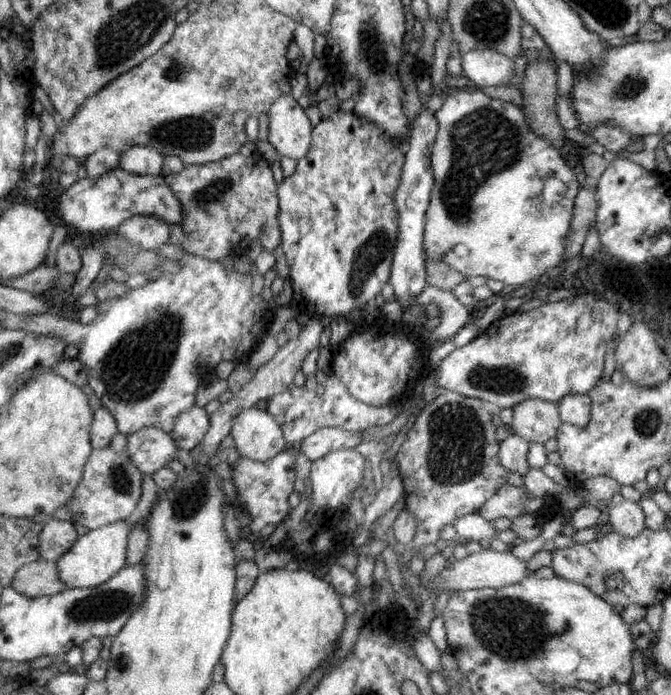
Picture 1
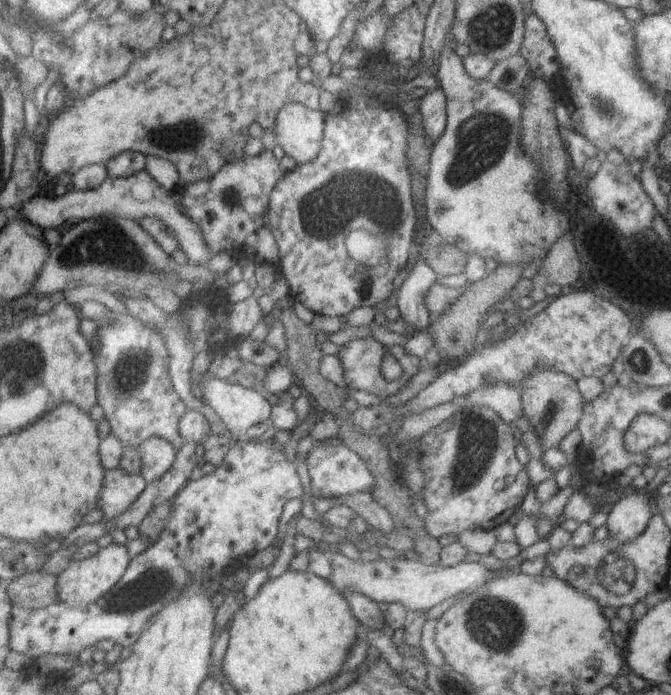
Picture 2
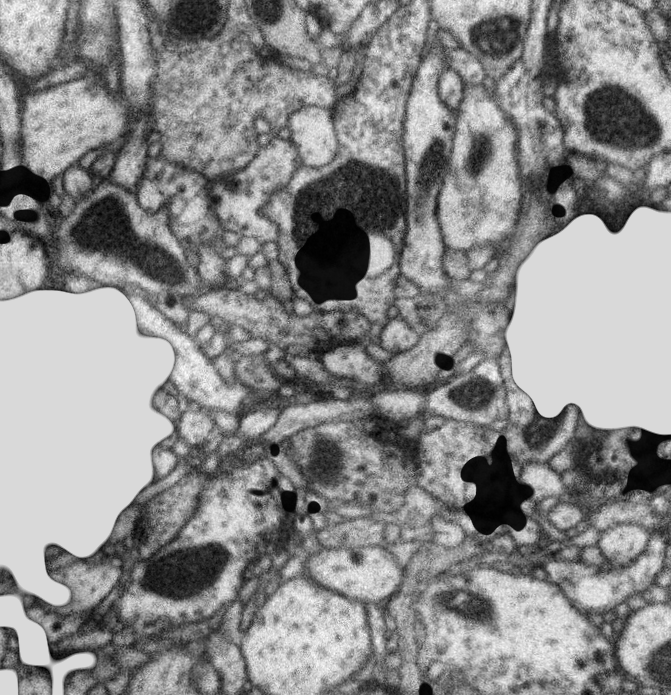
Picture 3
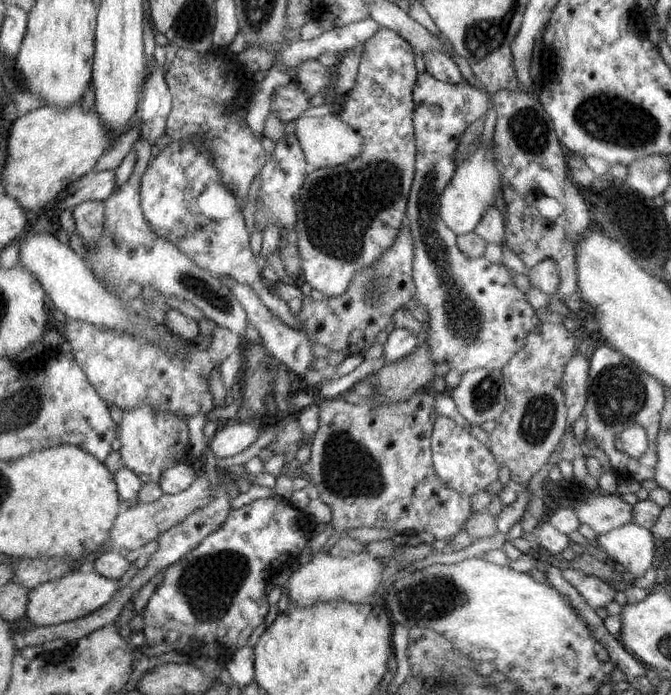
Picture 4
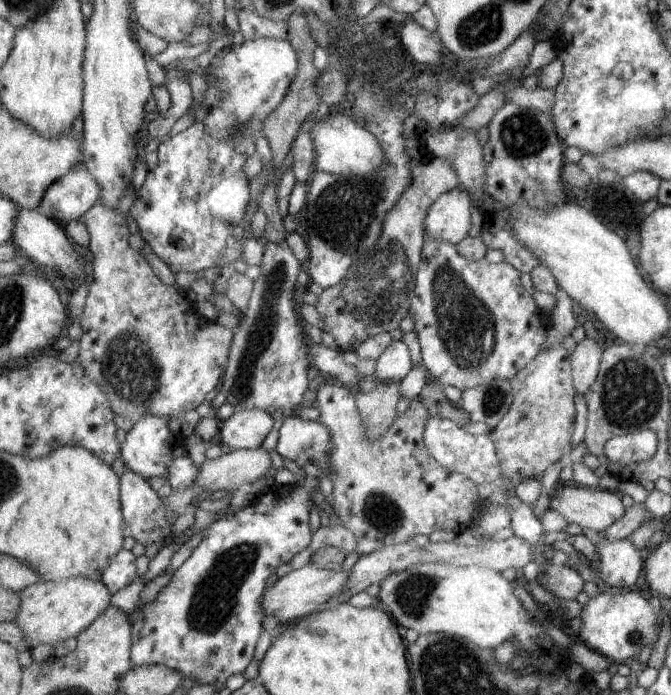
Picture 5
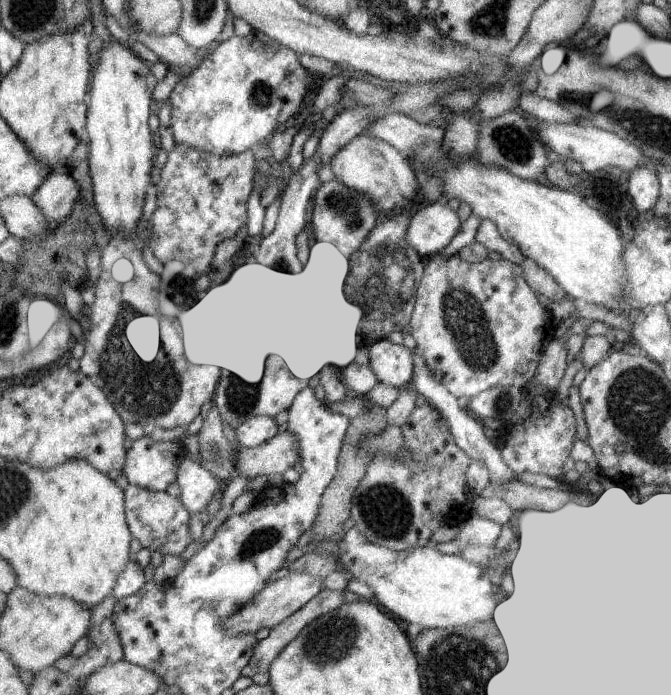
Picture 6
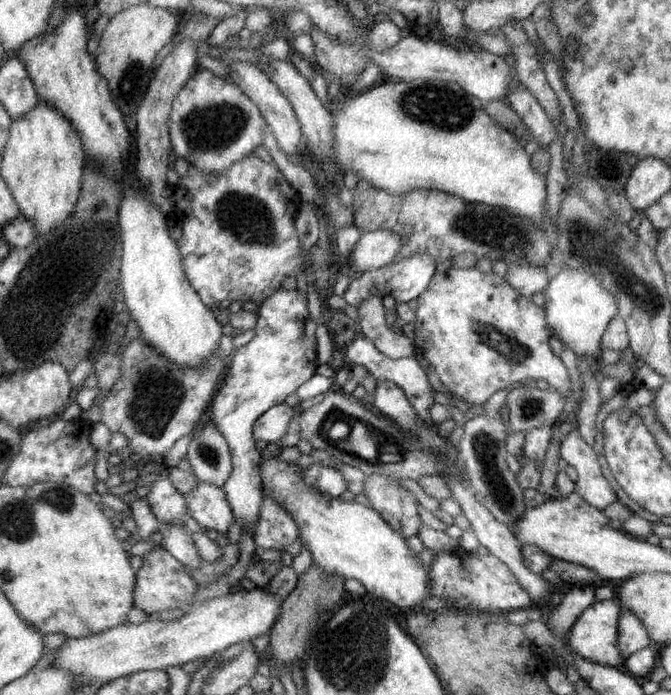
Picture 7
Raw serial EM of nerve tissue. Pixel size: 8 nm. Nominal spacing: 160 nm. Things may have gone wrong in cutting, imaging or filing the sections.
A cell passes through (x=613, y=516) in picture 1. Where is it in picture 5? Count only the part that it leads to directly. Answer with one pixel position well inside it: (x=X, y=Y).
(x=620, y=564)

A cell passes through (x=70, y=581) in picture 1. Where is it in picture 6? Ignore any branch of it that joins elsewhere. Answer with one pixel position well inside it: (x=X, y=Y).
(x=37, y=630)

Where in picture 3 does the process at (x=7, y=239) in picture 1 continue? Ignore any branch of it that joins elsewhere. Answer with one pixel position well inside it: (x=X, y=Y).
(x=13, y=275)

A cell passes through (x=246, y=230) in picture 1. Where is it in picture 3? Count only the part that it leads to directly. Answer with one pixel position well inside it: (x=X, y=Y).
(x=240, y=201)

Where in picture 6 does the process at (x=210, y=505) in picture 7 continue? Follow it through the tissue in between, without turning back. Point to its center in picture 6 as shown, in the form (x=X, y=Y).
(x=199, y=486)

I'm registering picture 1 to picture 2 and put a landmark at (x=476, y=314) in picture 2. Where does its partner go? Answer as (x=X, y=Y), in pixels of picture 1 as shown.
(x=463, y=318)

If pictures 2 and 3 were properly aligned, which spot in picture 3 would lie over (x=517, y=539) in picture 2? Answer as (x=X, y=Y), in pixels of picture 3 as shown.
(x=509, y=539)

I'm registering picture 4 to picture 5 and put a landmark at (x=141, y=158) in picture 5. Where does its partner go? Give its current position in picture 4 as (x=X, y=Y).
(x=144, y=158)

